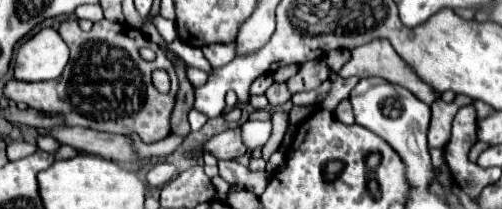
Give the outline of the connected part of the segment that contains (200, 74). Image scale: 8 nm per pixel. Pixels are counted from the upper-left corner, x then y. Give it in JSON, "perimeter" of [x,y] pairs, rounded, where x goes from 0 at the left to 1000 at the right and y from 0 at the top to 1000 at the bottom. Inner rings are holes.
{"perimeter":[[[376,321],[376,330],[373,330],[373,378],[380,388],[384,416],[400,416],[400,407],[412,397],[412,349],[408,349],[408,340],[396,340],[396,330],[388,330],[388,321]]]}

